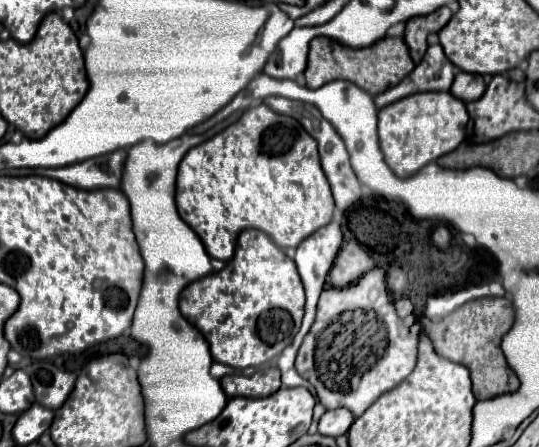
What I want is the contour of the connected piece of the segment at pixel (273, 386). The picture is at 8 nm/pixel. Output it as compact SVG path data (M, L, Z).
M263 366L253 372L253 376L231 374L221 378L221 386L229 398L247 396L247 398L263 398L271 396L281 388L281 372L275 366Z

